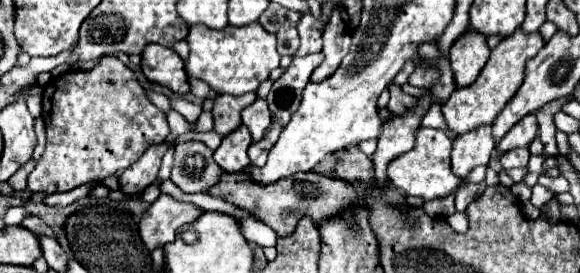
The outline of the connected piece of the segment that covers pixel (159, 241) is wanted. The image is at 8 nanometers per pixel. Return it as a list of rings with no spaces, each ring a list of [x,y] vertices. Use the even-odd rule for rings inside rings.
[[[160,195],[154,205],[150,205],[138,225],[142,243],[148,247],[148,251],[154,251],[158,247],[164,247],[166,243],[172,243],[176,229],[194,221],[202,211],[194,205],[180,203],[172,199],[170,195]]]

